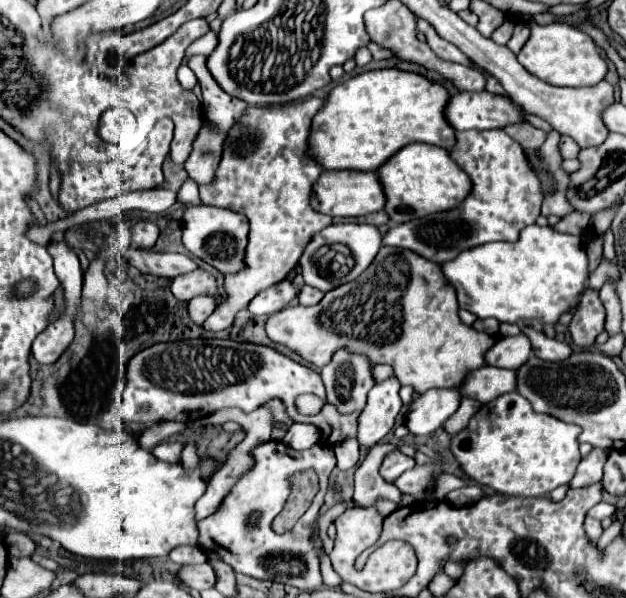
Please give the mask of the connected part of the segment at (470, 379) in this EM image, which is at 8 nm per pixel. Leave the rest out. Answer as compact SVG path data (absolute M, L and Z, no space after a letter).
M488 365L470 373L460 387L462 395L474 397L480 403L494 401L496 397L512 391L516 391L516 373L510 369L496 369Z

